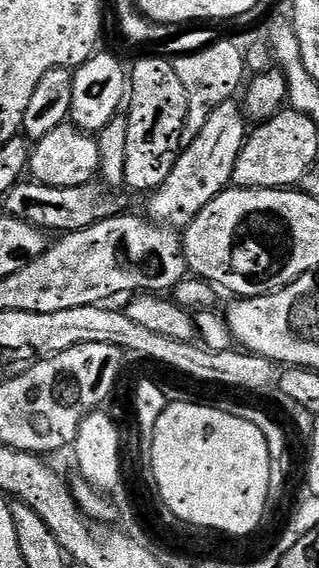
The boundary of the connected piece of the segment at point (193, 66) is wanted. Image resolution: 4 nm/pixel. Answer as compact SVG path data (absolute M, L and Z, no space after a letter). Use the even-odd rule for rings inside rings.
M231 39L219 40L209 48L202 49L201 52L175 57L174 63L178 78L182 78L182 86L186 86L188 117L184 123L183 143L189 144L194 142L194 138L198 138L202 126L206 126L206 118L210 118L210 114L214 114L214 110L218 110L222 102L233 99L241 91L245 83L246 52ZM240 83L242 83L241 88Z

